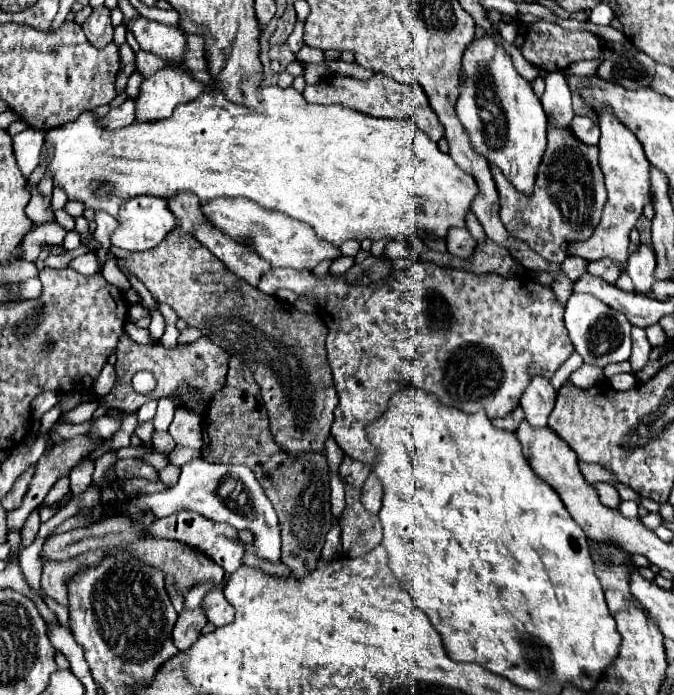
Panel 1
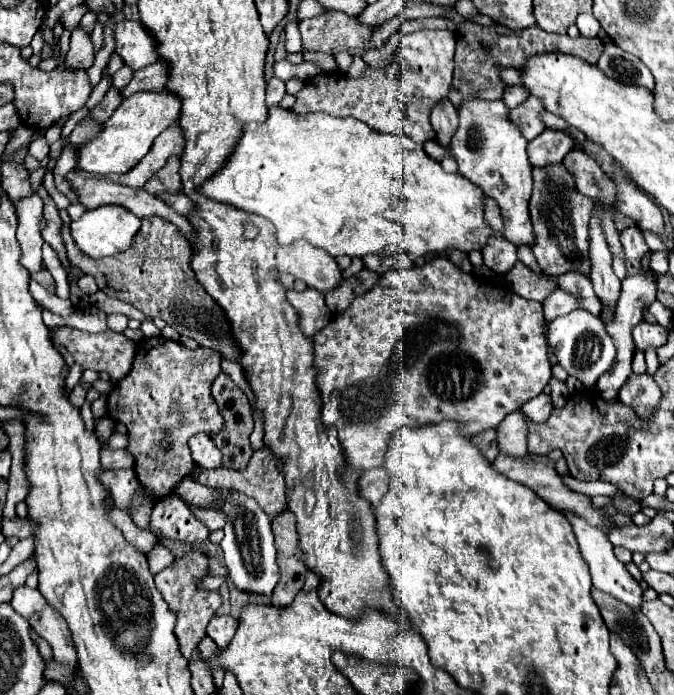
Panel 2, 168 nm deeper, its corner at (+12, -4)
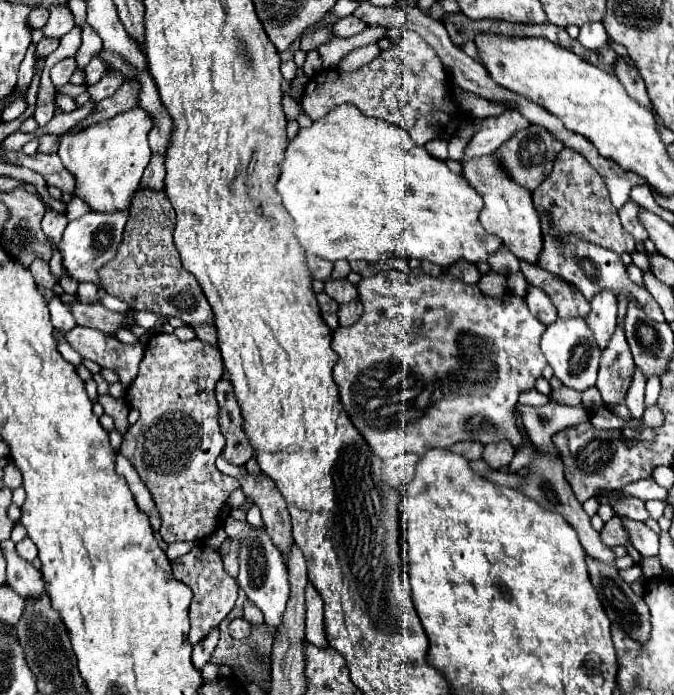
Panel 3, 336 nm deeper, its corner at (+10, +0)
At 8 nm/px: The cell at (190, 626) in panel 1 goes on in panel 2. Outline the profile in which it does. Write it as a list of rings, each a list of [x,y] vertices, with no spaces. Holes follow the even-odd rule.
[[[190,550],[182,558],[174,560],[168,568],[156,574],[156,588],[160,588],[168,606],[174,608],[178,622],[176,622],[176,638],[180,644],[180,652],[184,658],[192,658],[196,654],[198,642],[206,636],[206,626],[216,610],[222,606],[222,598],[218,590],[204,590],[200,580],[208,576],[208,554],[202,550]]]

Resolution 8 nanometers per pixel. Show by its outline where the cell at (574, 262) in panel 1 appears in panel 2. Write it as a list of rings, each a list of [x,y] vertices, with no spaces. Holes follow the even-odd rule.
[[[518,262],[506,274],[506,280],[518,296],[522,296],[526,300],[534,300],[534,302],[544,300],[544,296],[548,296],[556,288],[556,278],[554,276],[536,276],[522,262]]]

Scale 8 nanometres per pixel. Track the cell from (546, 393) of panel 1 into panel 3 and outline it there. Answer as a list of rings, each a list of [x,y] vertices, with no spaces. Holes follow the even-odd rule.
[[[500,440],[496,444],[488,444],[484,448],[484,456],[482,456],[492,468],[502,468],[508,466],[514,458],[514,446],[508,440]]]

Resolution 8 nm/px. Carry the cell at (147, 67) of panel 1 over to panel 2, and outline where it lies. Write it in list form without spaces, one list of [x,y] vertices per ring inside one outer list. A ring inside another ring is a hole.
[[[122,66],[114,76],[112,76],[112,88],[116,88],[116,90],[122,90],[124,86],[128,86],[128,82],[132,80],[132,68],[128,68],[128,66]]]

